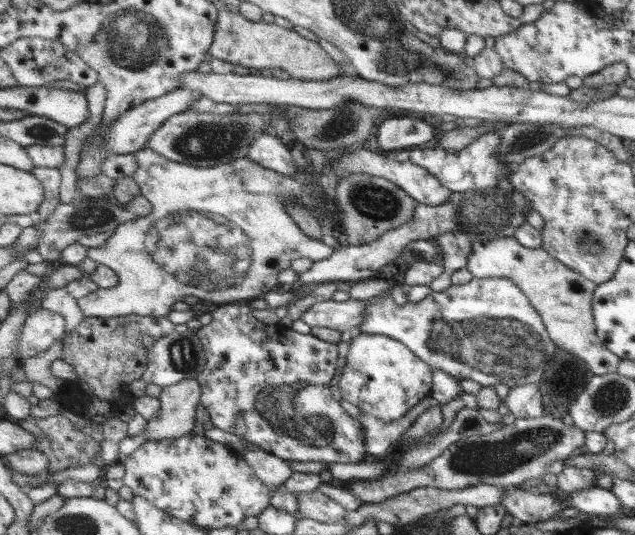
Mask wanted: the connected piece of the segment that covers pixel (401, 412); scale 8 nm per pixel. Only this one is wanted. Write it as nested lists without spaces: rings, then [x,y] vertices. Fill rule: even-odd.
[[[358,332],[351,340],[339,387],[342,397],[363,412],[393,423],[405,417],[431,391],[431,366],[398,339]]]

